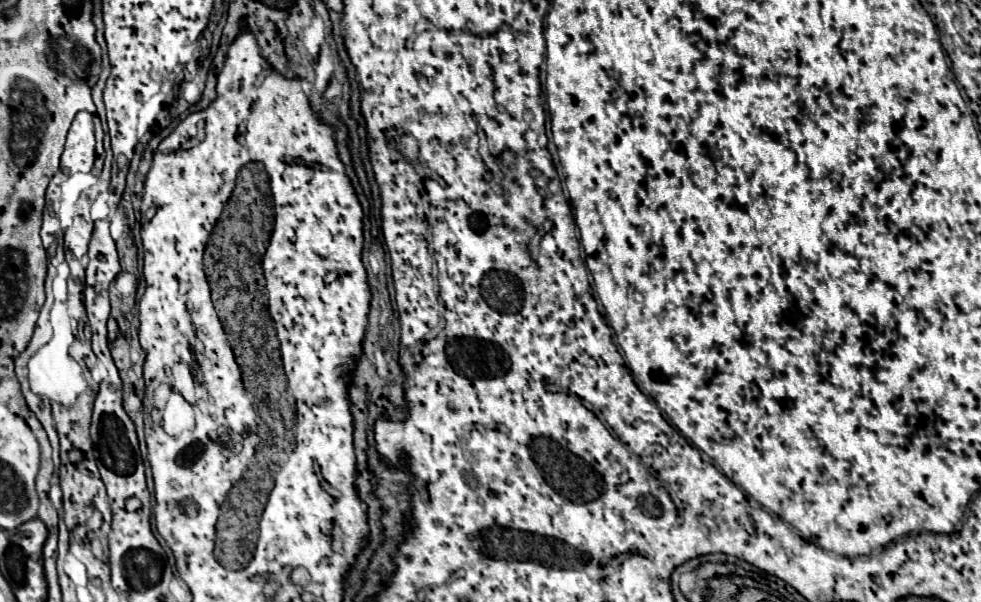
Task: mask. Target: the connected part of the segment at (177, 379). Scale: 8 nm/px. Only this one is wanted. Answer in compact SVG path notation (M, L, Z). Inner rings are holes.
M184 363L172 367L174 391L180 393L191 405L196 404L195 382L190 368Z

